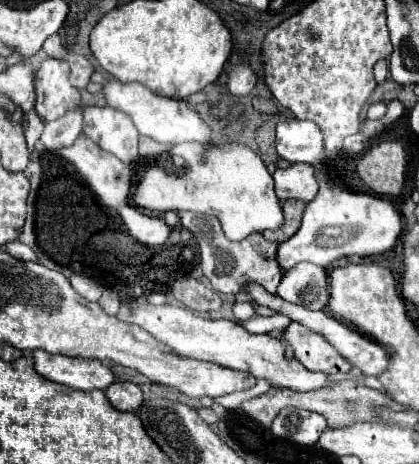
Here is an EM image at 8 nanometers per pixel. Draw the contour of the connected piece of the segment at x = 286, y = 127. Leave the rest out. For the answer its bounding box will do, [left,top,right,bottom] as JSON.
[276,121,322,163]

